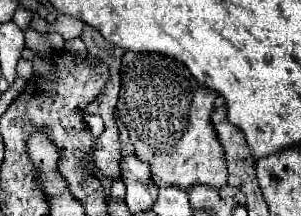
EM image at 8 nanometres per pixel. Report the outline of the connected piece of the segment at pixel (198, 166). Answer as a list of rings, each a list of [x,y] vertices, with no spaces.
[[[154,52],[126,54],[122,58],[120,76],[122,76],[122,88],[120,88],[120,98],[116,106],[118,118],[130,134],[130,142],[134,144],[136,158],[142,158],[142,162],[150,164],[152,182],[158,188],[178,186],[182,190],[190,190],[200,184],[212,186],[216,190],[226,186],[228,170],[224,164],[224,152],[222,152],[222,146],[218,144],[214,126],[210,122],[216,92],[198,84],[182,62]]]

